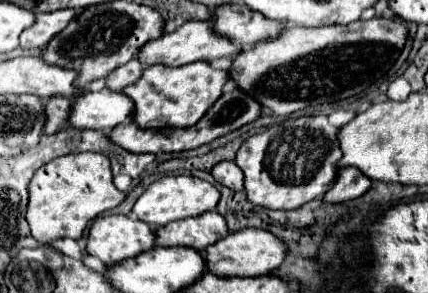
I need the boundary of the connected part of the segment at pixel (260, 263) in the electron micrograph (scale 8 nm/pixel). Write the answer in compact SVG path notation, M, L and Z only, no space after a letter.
M242 228L230 232L224 240L206 248L204 258L208 270L218 276L264 276L276 270L286 258L286 254L288 254L288 244L280 236L266 232L262 228Z

